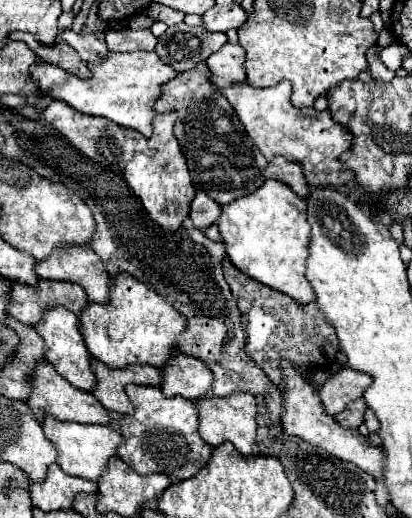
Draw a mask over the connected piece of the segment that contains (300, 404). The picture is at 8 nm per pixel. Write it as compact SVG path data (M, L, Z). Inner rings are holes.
M282 363L282 371L286 371L286 389L282 391L284 393L284 411L282 411L282 419L280 419L284 431L288 435L296 435L296 437L304 439L306 443L322 447L324 451L328 451L330 455L334 455L342 461L354 463L356 467L360 467L362 471L366 471L374 479L382 479L384 477L384 465L386 465L384 449L378 445L372 445L368 437L358 433L358 429L340 427L336 423L336 419L324 411L318 393L308 385L308 381L304 381L294 371L294 367L290 367L290 363Z

